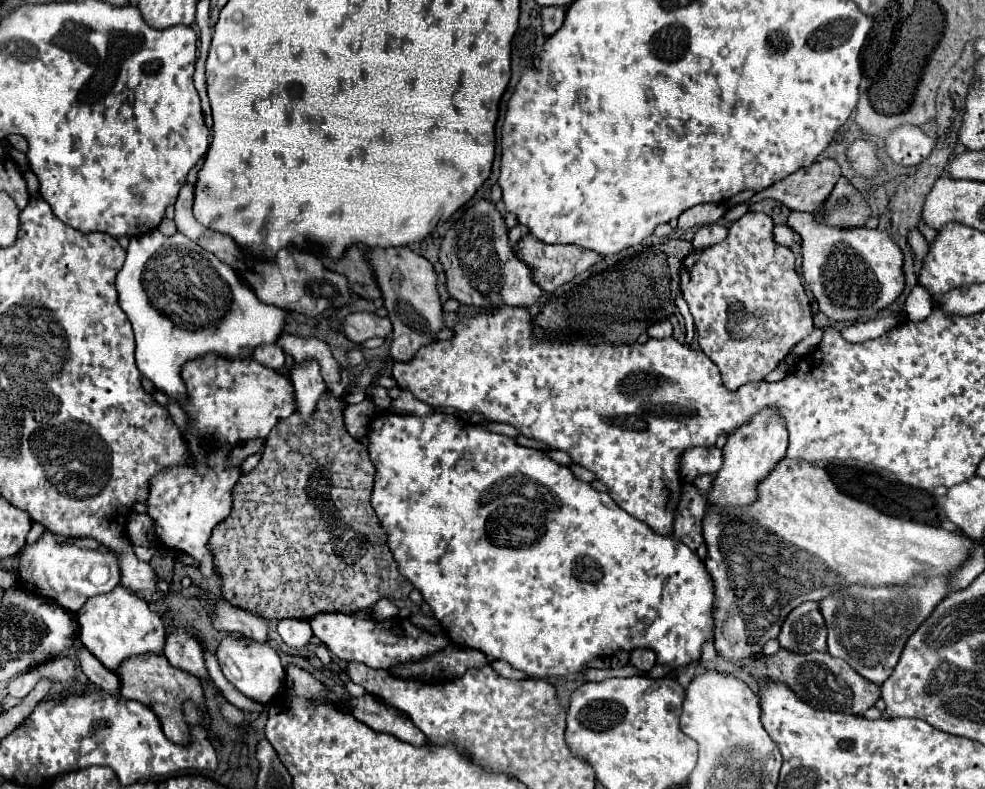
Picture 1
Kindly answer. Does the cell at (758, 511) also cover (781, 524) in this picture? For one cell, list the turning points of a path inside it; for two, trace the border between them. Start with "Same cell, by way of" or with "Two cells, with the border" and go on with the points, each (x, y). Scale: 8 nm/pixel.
Same cell, by way of (770, 524)

